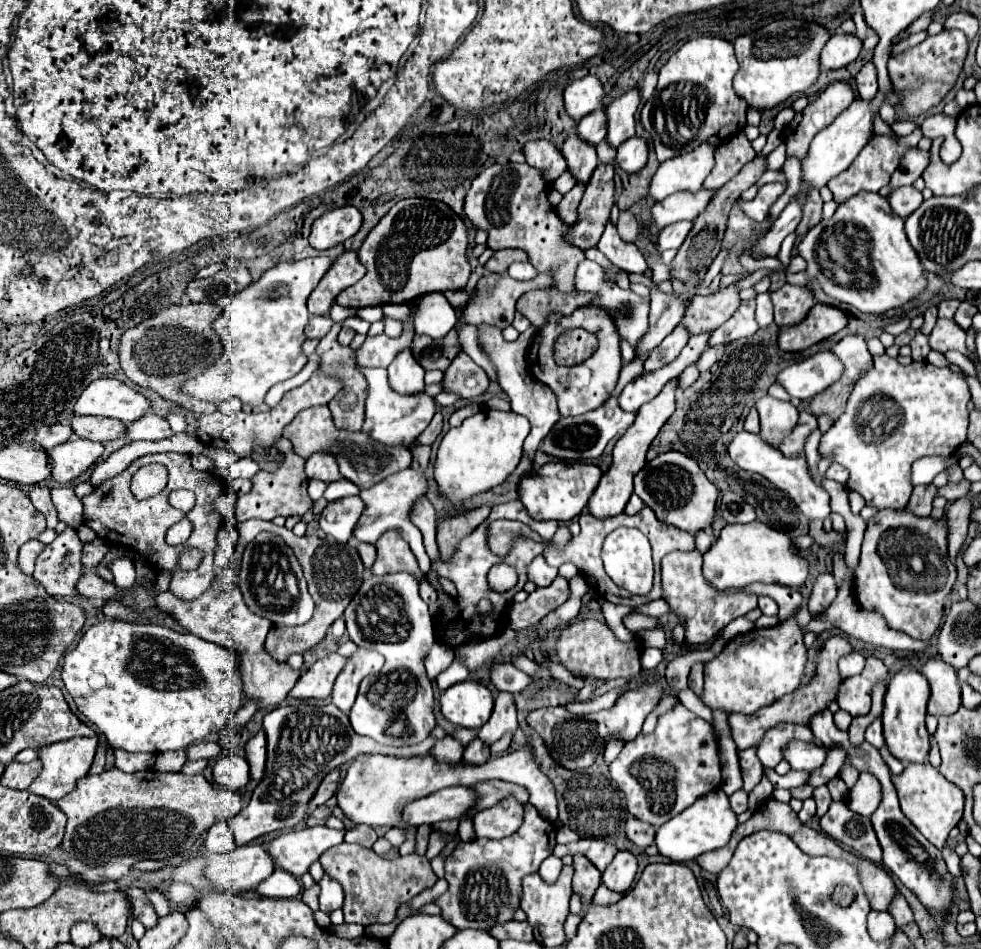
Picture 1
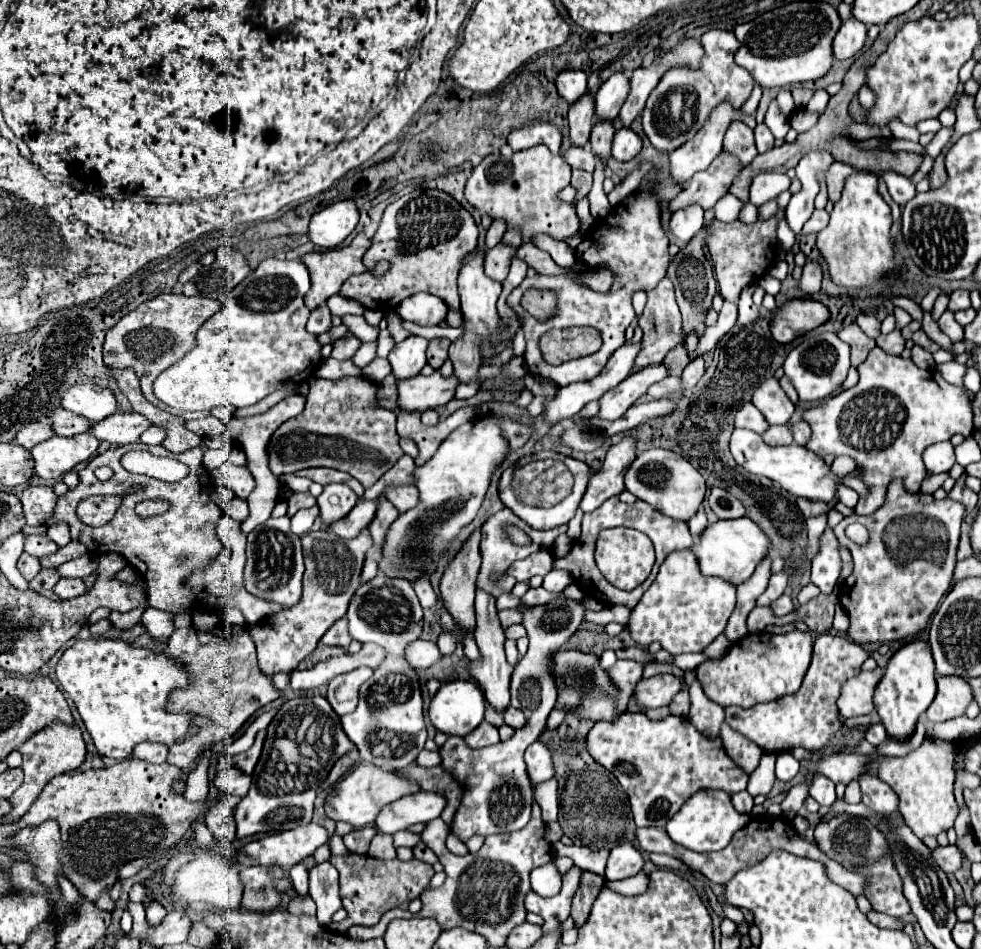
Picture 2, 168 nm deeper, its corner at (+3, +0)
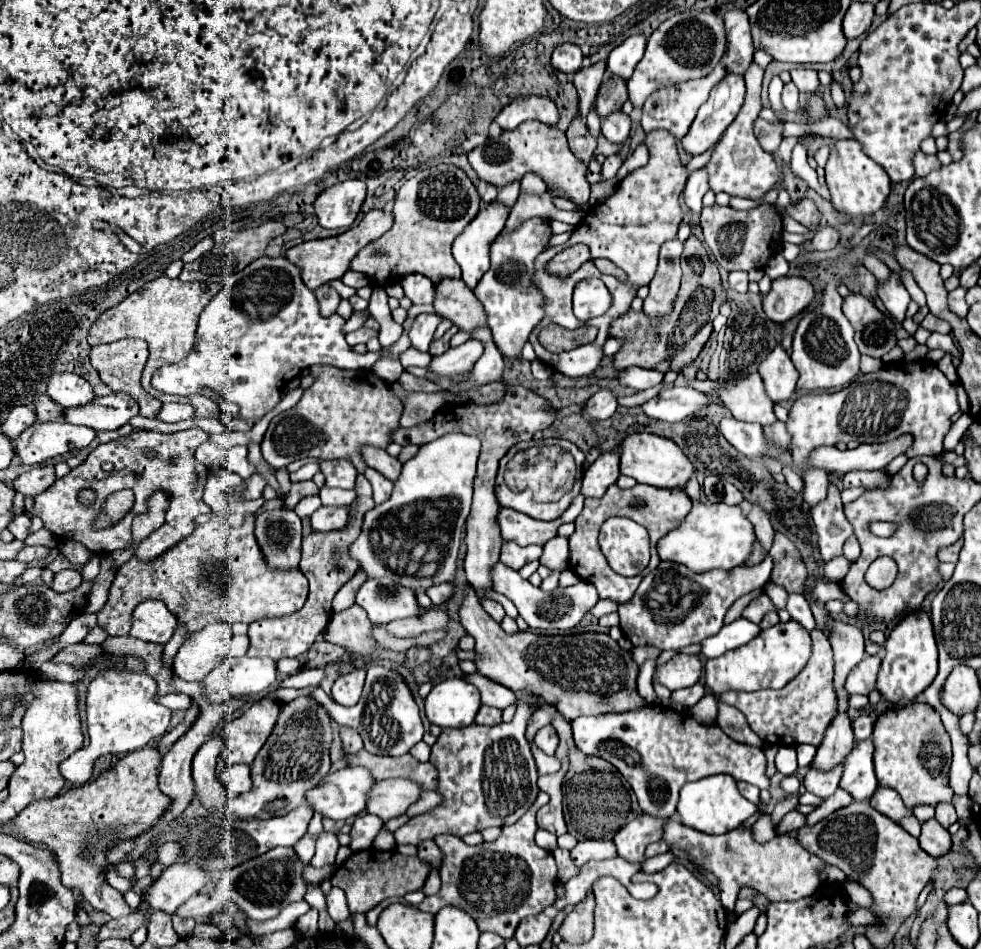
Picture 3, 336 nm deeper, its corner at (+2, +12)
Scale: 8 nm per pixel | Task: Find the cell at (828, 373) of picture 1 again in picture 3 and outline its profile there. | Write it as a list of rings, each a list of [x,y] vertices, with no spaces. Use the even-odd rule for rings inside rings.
[[[827,284],[823,292],[821,308],[805,312],[793,336],[791,360],[799,372],[797,388],[799,390],[841,390],[859,374],[859,350],[853,340],[853,326],[841,312],[843,298],[839,296],[835,284]]]

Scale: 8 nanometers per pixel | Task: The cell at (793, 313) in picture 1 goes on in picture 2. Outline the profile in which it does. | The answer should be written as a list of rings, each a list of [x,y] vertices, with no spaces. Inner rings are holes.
[[[816,260],[804,264],[804,274],[800,278],[800,290],[804,294],[814,294],[820,290],[822,284],[822,266]]]

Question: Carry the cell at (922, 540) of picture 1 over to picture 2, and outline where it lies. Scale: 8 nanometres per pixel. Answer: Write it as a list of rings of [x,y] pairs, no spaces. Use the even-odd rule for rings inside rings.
[[[902,482],[888,486],[886,502],[876,514],[844,518],[834,534],[854,558],[854,572],[844,580],[838,600],[850,616],[848,636],[856,644],[914,638],[926,628],[940,598],[952,588],[956,550],[964,506],[950,498],[934,500],[928,494],[908,494]],[[860,522],[870,532],[870,544],[858,546],[846,534],[846,526]]]

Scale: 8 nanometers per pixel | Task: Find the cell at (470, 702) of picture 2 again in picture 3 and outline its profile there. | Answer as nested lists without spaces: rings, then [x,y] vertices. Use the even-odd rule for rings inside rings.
[[[451,674],[437,682],[425,698],[425,714],[441,728],[465,728],[473,724],[481,708],[479,690],[465,676]]]

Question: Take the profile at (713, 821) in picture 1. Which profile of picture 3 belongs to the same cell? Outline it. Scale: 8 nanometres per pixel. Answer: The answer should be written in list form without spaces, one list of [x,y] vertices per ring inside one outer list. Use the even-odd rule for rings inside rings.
[[[717,774],[697,782],[687,782],[681,788],[681,796],[677,804],[677,816],[681,824],[705,834],[725,834],[729,830],[735,830],[755,812],[757,812],[757,804],[745,800],[737,790],[735,780],[729,778],[727,774]]]

